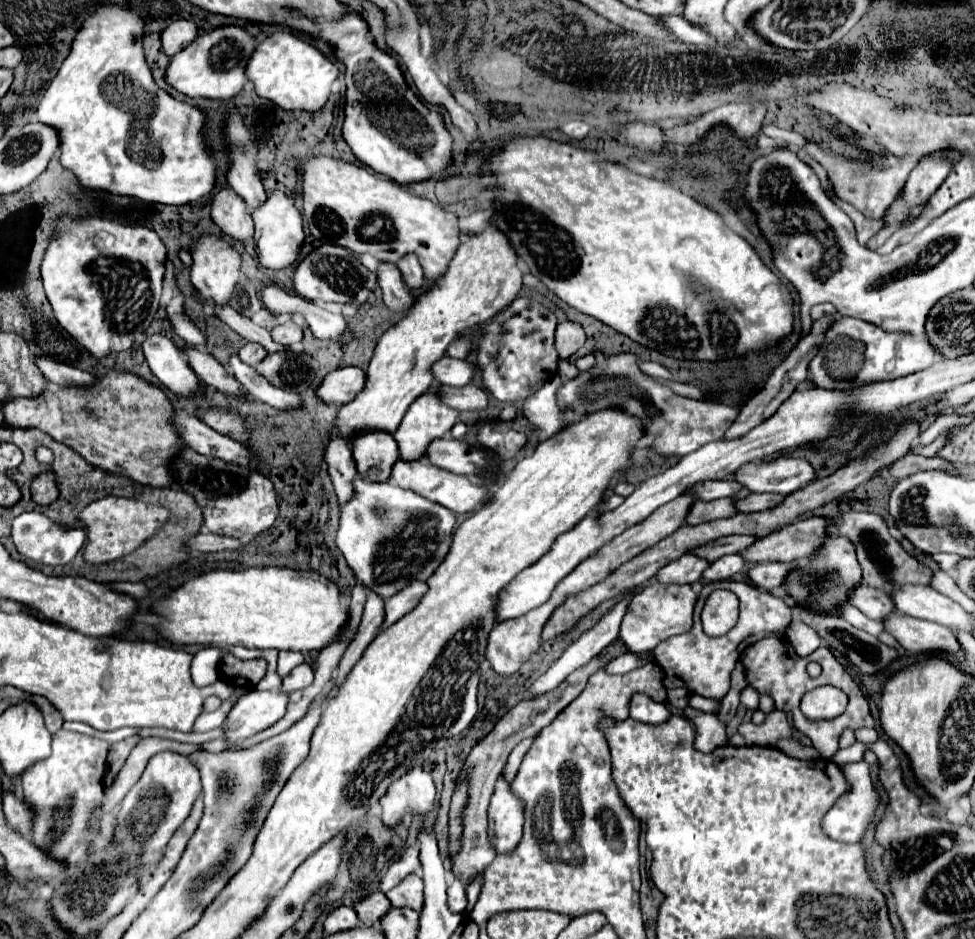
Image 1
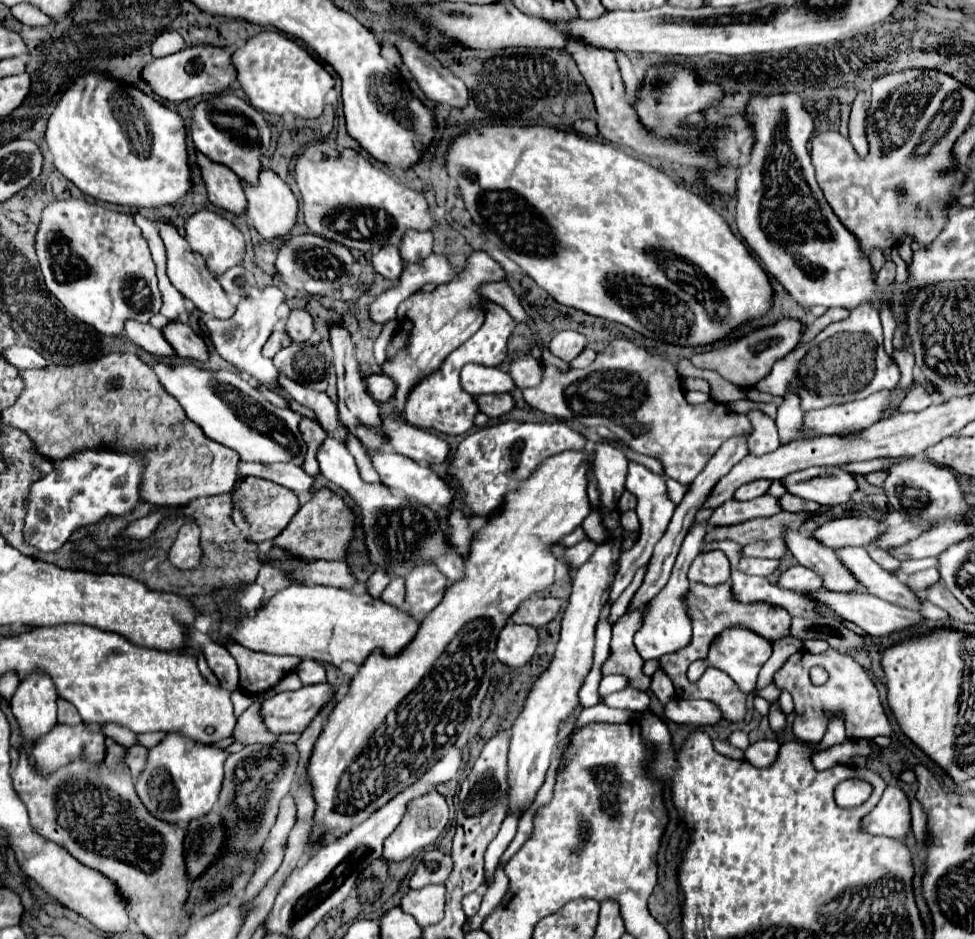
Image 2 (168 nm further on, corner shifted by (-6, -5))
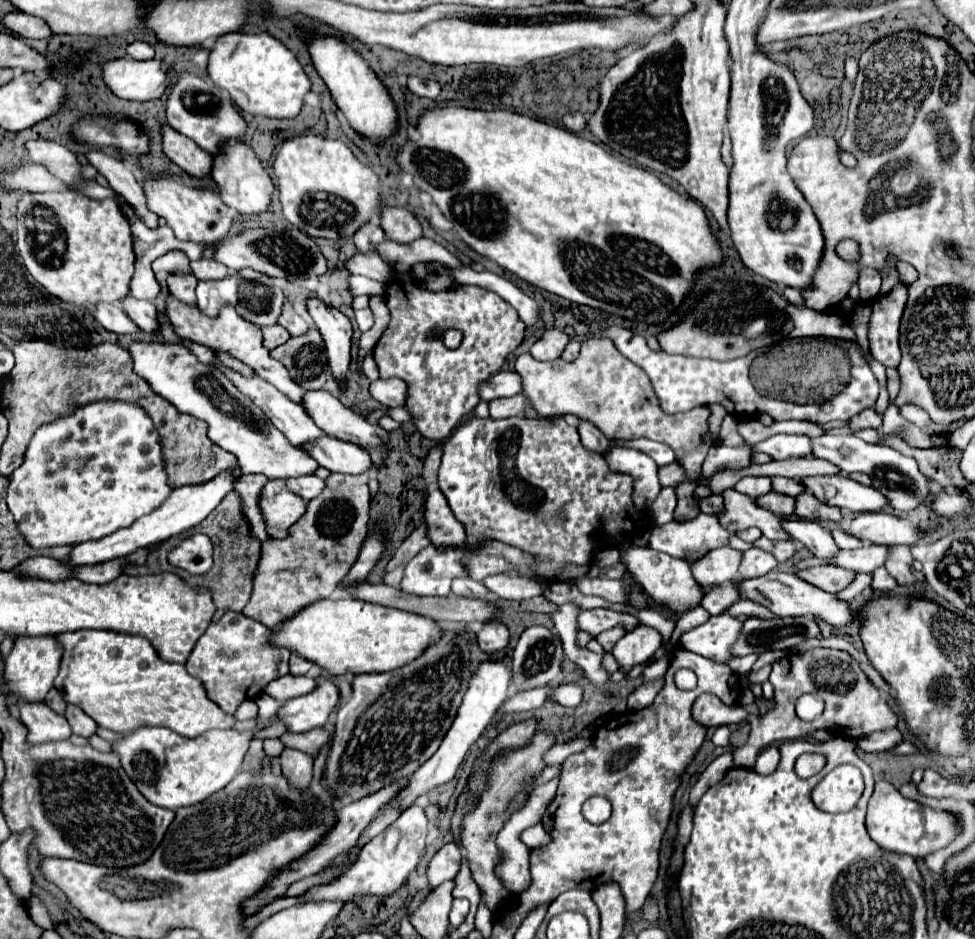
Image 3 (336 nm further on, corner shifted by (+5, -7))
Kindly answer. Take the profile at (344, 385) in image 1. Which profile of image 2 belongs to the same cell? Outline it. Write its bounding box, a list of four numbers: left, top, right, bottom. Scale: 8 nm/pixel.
[366,373,396,401]

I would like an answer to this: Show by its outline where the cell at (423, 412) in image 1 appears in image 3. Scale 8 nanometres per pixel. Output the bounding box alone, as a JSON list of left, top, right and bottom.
[373,273,527,441]

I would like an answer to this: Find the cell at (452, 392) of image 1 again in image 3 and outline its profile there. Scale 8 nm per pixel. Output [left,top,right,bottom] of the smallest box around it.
[489,395,527,419]

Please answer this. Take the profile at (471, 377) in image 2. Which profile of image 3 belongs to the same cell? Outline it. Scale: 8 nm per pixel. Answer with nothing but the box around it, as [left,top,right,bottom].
[479,371,521,401]

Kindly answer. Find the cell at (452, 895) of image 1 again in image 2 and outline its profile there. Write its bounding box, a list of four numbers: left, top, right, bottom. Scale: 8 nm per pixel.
[462,893,482,917]

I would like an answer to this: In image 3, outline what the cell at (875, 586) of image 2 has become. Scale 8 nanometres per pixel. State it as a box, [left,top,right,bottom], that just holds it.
[781,521,839,559]

